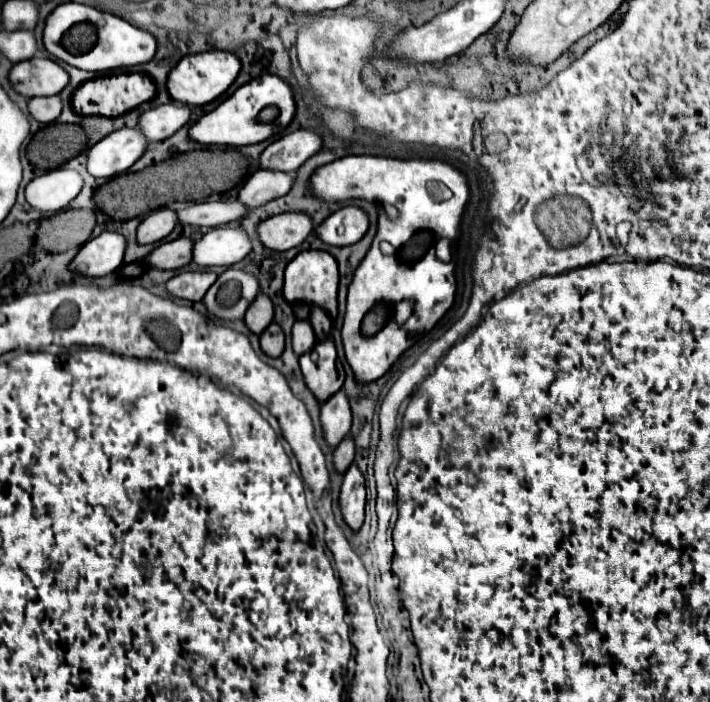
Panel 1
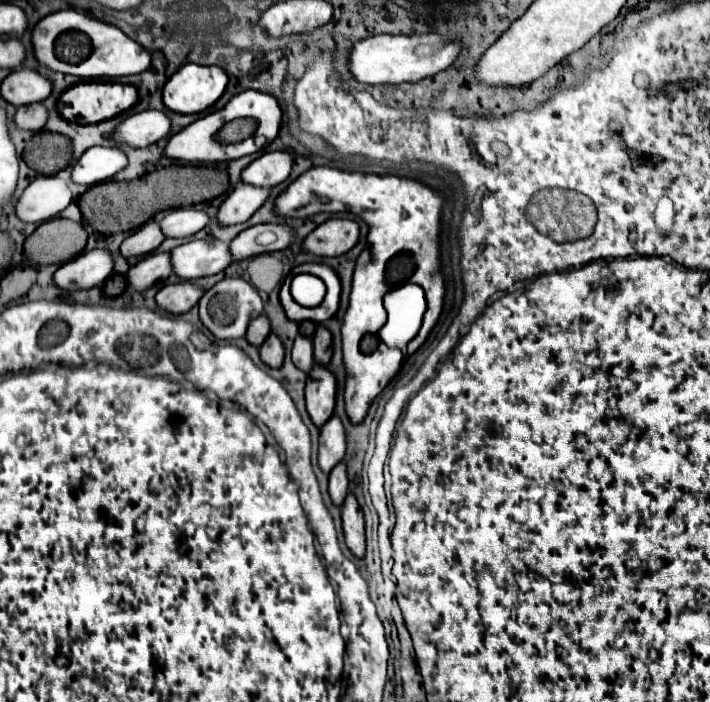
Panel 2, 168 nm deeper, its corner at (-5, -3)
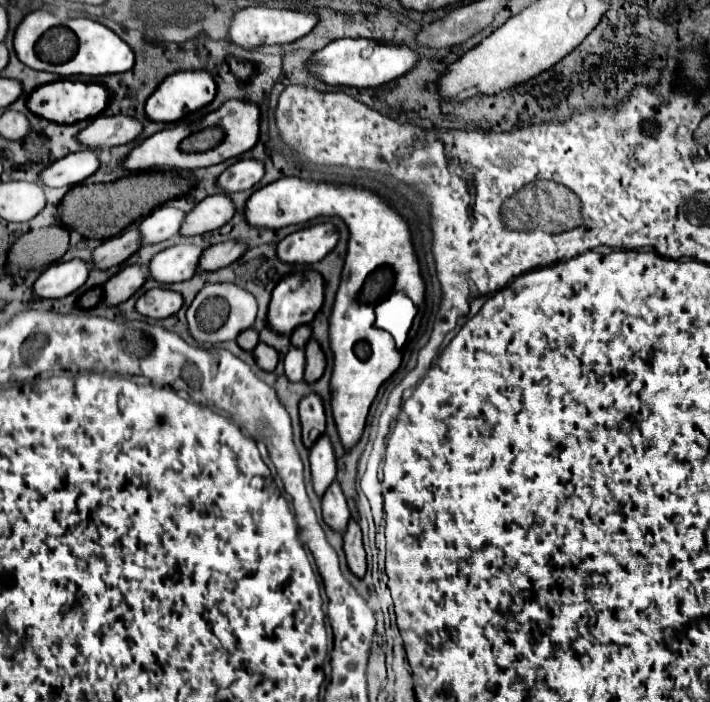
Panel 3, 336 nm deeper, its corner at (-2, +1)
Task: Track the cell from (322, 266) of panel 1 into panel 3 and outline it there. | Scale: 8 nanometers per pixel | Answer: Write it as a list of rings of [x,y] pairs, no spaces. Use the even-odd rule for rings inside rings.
[[[317,272],[305,276],[289,274],[273,290],[267,320],[277,334],[291,334],[297,326],[309,324],[323,306],[323,278]]]

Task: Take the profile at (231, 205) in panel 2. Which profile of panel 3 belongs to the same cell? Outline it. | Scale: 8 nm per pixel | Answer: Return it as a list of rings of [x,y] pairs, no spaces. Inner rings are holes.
[[[215,194],[201,200],[191,212],[185,214],[185,220],[179,228],[181,236],[197,236],[221,228],[235,214],[233,202],[225,194]]]

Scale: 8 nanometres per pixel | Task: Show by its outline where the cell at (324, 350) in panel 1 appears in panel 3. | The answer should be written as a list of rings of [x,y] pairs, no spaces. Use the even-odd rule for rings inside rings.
[[[317,394],[305,396],[301,400],[303,406],[299,406],[301,416],[301,432],[303,432],[303,444],[311,448],[323,434],[325,434],[325,410],[321,404],[321,398]]]

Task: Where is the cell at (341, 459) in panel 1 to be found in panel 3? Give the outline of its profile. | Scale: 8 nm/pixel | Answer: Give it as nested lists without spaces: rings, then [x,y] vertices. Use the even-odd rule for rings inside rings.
[[[333,482],[329,486],[329,490],[325,492],[325,496],[321,500],[321,508],[323,508],[325,524],[331,530],[343,534],[347,530],[347,522],[349,522],[349,508],[347,508],[345,496],[343,496],[343,492],[341,492],[337,482]]]

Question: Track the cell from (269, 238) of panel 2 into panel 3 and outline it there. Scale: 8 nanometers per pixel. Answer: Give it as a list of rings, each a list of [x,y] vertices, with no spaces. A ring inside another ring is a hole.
[[[223,242],[223,244],[215,244],[207,250],[203,250],[199,264],[197,264],[197,272],[215,272],[221,270],[229,264],[233,264],[241,254],[245,252],[245,246],[239,242]]]

